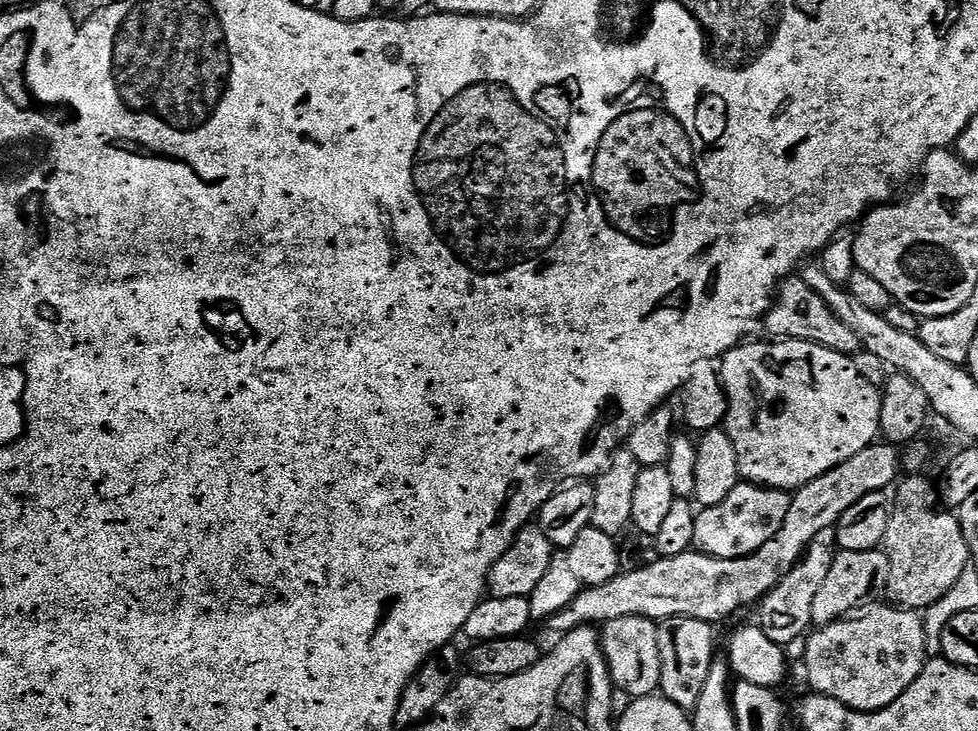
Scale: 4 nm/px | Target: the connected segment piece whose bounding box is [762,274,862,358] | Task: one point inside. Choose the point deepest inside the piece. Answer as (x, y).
(798, 313)

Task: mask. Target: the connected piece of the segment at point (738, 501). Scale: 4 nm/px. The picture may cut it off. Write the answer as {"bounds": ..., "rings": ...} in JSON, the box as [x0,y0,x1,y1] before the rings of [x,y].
{"bounds":[694,482,792,560],"rings":[[[747,482],[736,484],[734,490],[730,490],[730,494],[722,498],[722,502],[718,502],[718,506],[700,508],[697,511],[694,522],[694,545],[708,556],[727,560],[754,554],[759,548],[766,546],[766,542],[770,542],[770,538],[774,538],[778,530],[782,530],[782,522],[786,522],[791,501],[792,496],[782,488],[766,488],[763,484]]]}

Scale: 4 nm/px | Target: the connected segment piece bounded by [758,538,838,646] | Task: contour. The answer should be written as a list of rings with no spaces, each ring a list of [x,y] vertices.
[[[818,538],[808,545],[804,557],[780,579],[778,586],[771,588],[767,596],[760,601],[758,627],[764,631],[766,638],[770,638],[770,642],[789,646],[788,644],[794,643],[800,635],[803,637],[813,627],[814,598],[818,595],[818,590],[826,578],[826,573],[830,571],[838,551],[835,543],[827,544],[826,541],[827,539]]]

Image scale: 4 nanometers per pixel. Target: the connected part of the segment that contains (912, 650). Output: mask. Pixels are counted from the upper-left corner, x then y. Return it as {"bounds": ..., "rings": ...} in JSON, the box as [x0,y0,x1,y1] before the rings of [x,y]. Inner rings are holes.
{"bounds":[804,602,930,712],"rings":[[[888,602],[877,603],[825,628],[816,628],[807,640],[804,672],[812,687],[809,689],[859,712],[877,712],[890,706],[922,674],[930,656],[923,615]]]}

